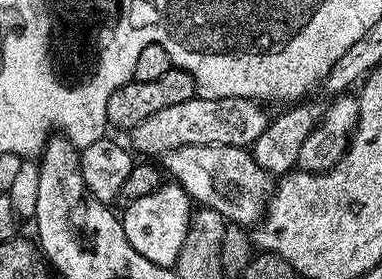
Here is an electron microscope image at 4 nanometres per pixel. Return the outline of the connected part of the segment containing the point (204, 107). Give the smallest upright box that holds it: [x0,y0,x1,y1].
[129,98,272,158]

